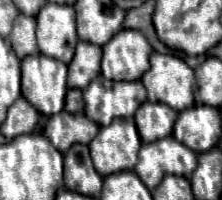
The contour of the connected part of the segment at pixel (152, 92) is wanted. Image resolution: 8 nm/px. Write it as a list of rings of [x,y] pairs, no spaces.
[[[151,55],[151,67],[141,77],[149,99],[171,105],[177,111],[183,111],[193,105],[195,91],[195,73],[193,69],[175,55]]]

